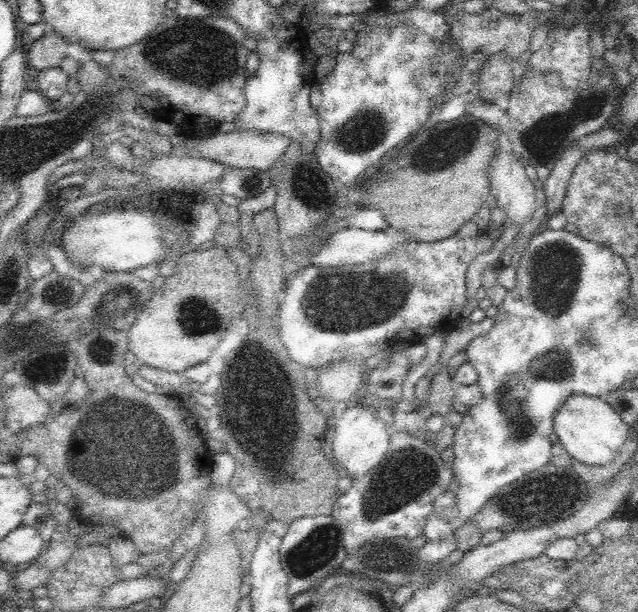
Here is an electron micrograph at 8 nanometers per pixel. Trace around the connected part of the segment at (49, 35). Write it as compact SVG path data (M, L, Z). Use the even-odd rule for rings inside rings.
M46 25L43 35L28 50L28 63L37 71L59 66L61 60L68 56L68 45L66 40L56 35L52 27Z

